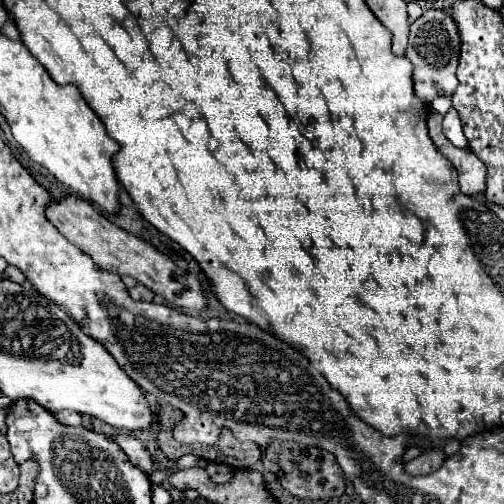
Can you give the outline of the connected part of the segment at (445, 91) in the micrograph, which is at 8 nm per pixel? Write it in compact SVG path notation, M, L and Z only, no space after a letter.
M428 9L422 17L418 17L410 25L410 43L406 49L406 57L414 65L414 93L430 105L438 97L452 97L458 79L456 79L456 67L460 61L460 31L454 21L454 17L444 9Z

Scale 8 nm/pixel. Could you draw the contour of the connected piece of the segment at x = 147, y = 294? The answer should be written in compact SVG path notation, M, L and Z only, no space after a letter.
M136 285L136 287L130 289L130 297L134 301L152 301L154 299L154 293L148 287L144 287L144 285Z

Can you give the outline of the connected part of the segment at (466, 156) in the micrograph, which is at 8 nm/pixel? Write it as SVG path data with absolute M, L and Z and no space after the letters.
M430 111L428 115L428 131L438 147L438 151L452 163L452 167L458 171L458 183L460 191L466 195L480 195L486 191L486 165L470 151L454 147L442 133L442 115L436 111Z

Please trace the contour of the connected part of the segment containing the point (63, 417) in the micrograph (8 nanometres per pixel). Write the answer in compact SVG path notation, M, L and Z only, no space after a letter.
M56 411L54 413L56 419L60 423L68 423L68 425L82 425L82 415L76 411Z

